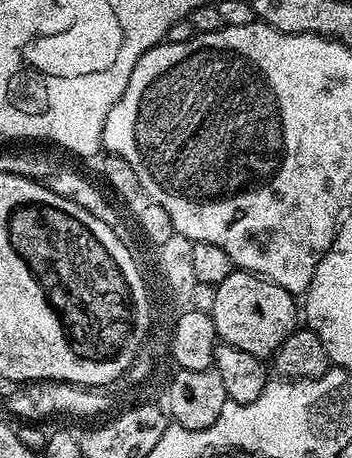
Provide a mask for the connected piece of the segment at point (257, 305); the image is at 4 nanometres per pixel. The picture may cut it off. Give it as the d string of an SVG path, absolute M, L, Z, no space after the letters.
M235 269L215 289L211 314L217 338L224 346L243 349L243 353L251 353L256 359L268 360L298 326L299 307L293 303L295 297L287 289L252 271Z

